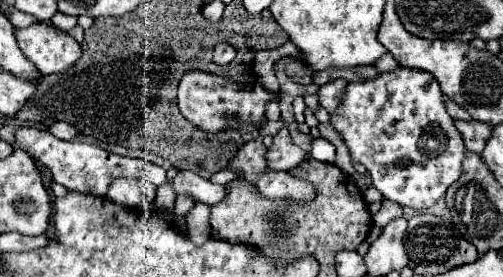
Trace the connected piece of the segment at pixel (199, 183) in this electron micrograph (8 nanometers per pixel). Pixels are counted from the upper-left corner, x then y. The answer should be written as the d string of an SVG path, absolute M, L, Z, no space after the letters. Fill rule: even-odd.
M178 171L178 175L172 179L172 187L178 195L190 195L206 205L222 201L224 197L224 185L214 185L192 171Z

